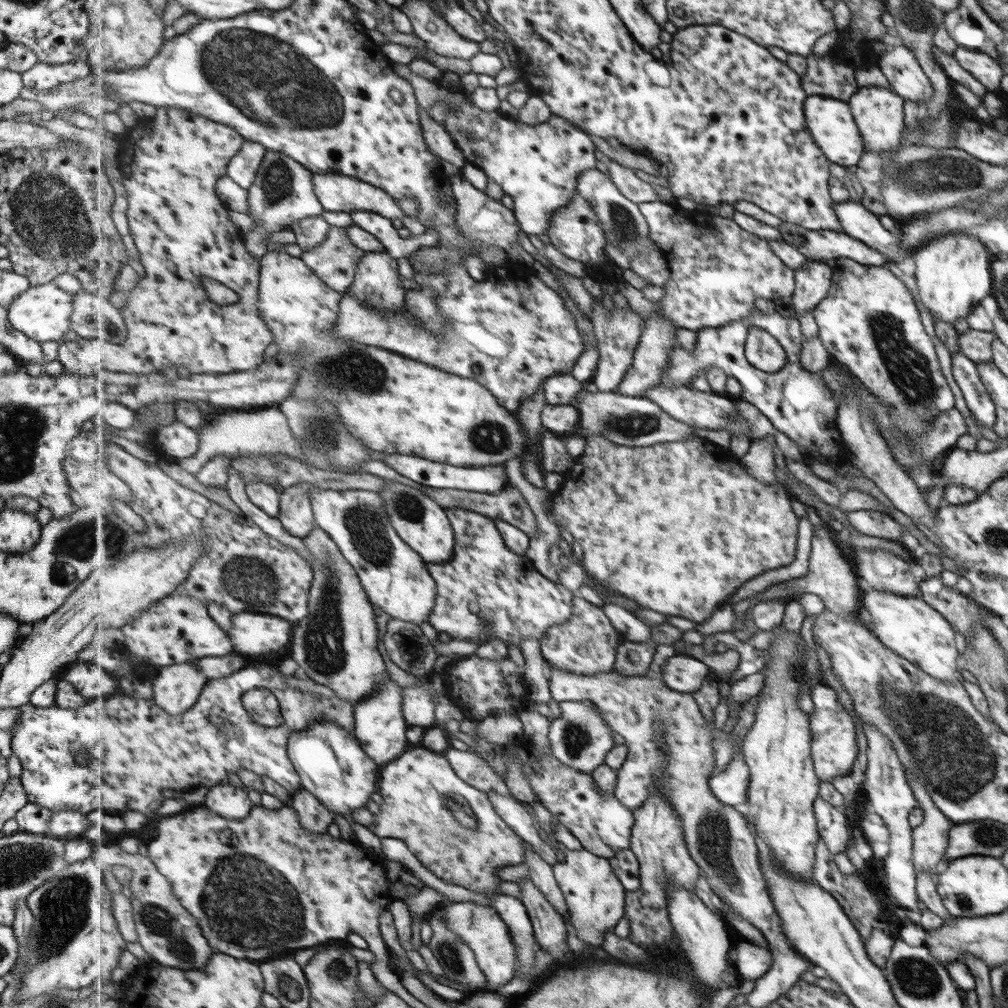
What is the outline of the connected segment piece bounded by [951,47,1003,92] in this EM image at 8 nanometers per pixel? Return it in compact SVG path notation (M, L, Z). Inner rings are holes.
M958 47L952 57L971 76L974 76L987 91L997 92L999 80L1003 76L999 63L988 54Z

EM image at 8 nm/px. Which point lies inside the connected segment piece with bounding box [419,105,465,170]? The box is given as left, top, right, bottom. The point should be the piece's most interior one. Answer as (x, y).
(438, 139)

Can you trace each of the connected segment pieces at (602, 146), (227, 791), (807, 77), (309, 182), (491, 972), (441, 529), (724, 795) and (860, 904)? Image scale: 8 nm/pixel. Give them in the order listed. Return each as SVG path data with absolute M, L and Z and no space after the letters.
M590 134L595 148L599 150L606 160L617 162L621 166L633 170L641 170L647 174L659 176L659 163L650 157L641 155L638 152L635 152L625 145L622 145L622 148L612 148L608 143L599 136L593 136Z
M229 783L218 784L210 787L205 796L207 808L223 818L247 818L253 810L254 802L250 799L247 789L234 787Z
M810 53L805 58L802 86L807 94L841 99L847 103L854 92L859 90L855 63L849 67L836 66L830 53L819 57Z
M268 149L256 181L249 191L250 215L258 222L254 230L245 231L248 251L260 262L268 252L269 236L279 230L292 230L302 218L318 217L324 213L322 202L315 192L314 172L288 154Z
M463 902L446 904L442 909L446 912L447 926L475 951L479 966L488 979L485 990L497 992L503 985L511 982L518 966L518 947L514 945L510 927L501 918L495 906L485 907L478 903Z
M389 481L379 492L387 500L387 512L399 536L410 543L426 562L441 564L454 557L456 536L446 508L439 506L419 488L412 488L401 482Z
M737 742L737 749L738 753L729 766L710 780L714 796L729 806L747 802L751 782L750 766L746 763L742 742Z
M822 841L818 843L817 853L814 854L812 880L838 900L843 912L865 938L872 929L871 921L877 918L880 904L856 874L845 877L839 873L833 856Z

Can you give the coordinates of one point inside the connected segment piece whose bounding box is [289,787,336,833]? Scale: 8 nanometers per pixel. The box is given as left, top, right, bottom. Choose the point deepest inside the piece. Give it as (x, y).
(313, 814)

